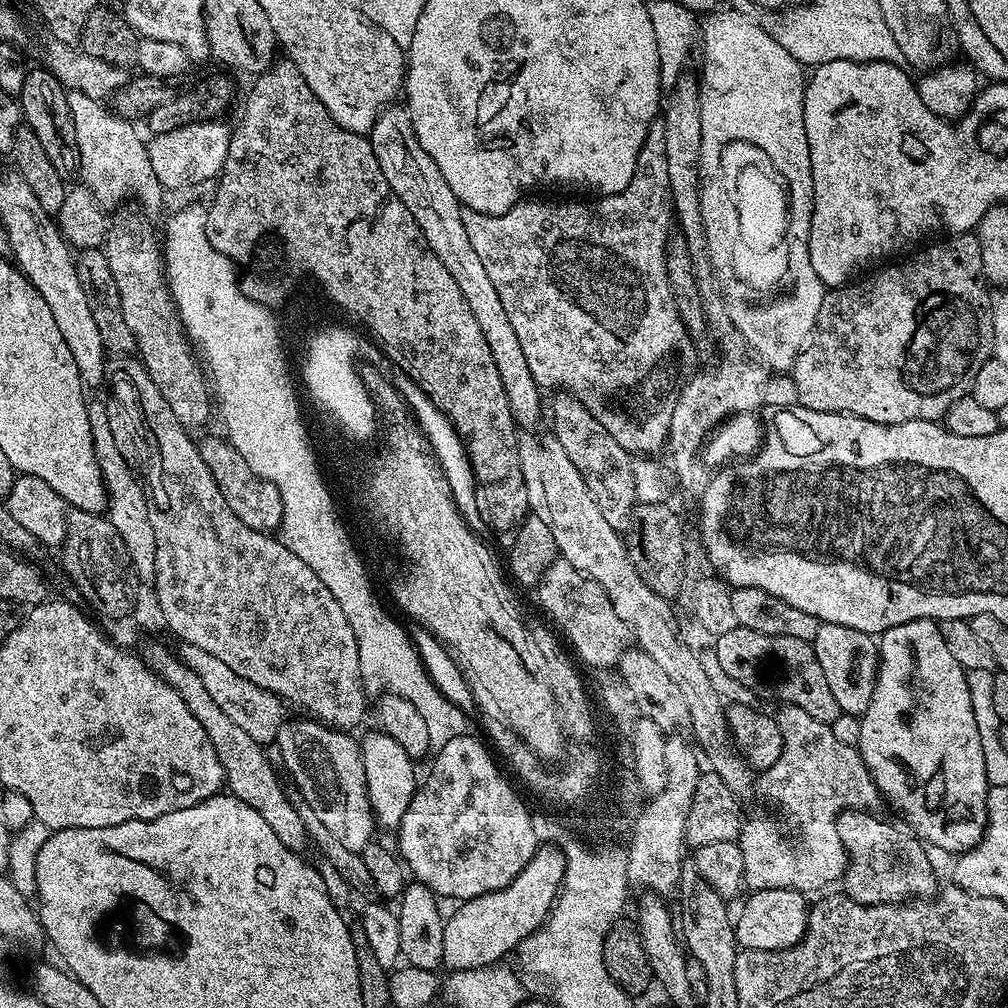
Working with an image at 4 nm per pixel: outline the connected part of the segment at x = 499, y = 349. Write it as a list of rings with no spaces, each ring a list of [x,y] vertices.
[[[396,107],[385,108],[374,122],[370,133],[374,158],[378,158],[378,166],[382,166],[382,174],[386,174],[386,182],[390,182],[394,194],[402,198],[402,206],[414,214],[414,222],[418,222],[418,230],[422,230],[438,262],[442,262],[442,266],[450,270],[450,278],[458,282],[474,318],[478,318],[486,346],[490,346],[490,354],[494,354],[494,366],[498,366],[498,375],[502,378],[512,417],[517,425],[536,426],[540,420],[542,389],[534,382],[534,374],[530,372],[526,354],[522,352],[522,342],[518,342],[518,334],[514,334],[514,326],[510,326],[510,318],[506,318],[506,309],[502,307],[502,298],[498,298],[498,290],[494,290],[494,282],[490,282],[474,246],[470,246],[466,226],[462,226],[460,199],[454,190],[450,190],[450,182],[442,178],[442,170],[434,166],[434,158],[422,150],[422,142],[418,142],[418,134],[407,107]]]

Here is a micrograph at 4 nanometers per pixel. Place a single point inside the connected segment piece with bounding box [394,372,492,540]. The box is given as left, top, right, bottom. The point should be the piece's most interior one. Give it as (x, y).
(448, 447)

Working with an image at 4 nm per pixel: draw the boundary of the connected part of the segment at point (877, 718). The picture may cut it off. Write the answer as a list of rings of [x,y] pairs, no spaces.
[[[935,620],[902,622],[879,637],[880,668],[870,706],[860,717],[860,757],[866,762],[881,797],[904,815],[903,823],[933,849],[959,854],[982,842],[988,825],[986,758],[982,758],[982,738],[974,722],[970,703],[968,673],[950,654]]]

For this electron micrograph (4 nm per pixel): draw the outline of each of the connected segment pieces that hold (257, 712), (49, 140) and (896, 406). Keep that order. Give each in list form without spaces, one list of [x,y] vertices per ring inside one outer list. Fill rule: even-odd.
[[[181,643],[179,647],[180,661],[190,670],[194,670],[198,678],[202,678],[202,683],[206,686],[206,691],[210,693],[210,698],[214,698],[214,706],[219,706],[226,714],[226,718],[234,722],[234,726],[246,730],[246,734],[250,734],[254,742],[258,742],[261,746],[271,745],[280,732],[280,727],[286,723],[285,701],[275,696],[273,692],[262,690],[262,686],[254,686],[254,682],[234,674],[234,670],[230,670],[226,662],[214,658],[214,654],[209,654],[208,651],[193,644]]]
[[[33,67],[26,78],[26,86],[22,86],[18,103],[23,123],[38,134],[38,142],[42,142],[42,150],[46,150],[54,170],[58,170],[65,182],[75,181],[80,175],[78,138],[74,138],[74,118],[70,118],[68,92],[64,85],[47,67]]]
[[[961,232],[949,235],[945,240],[948,240],[945,244],[929,243],[927,245],[929,248],[925,252],[910,257],[905,264],[889,263],[884,266],[889,266],[889,268],[881,267],[876,270],[881,270],[881,272],[873,271],[871,273],[873,276],[869,280],[860,278],[855,282],[843,284],[840,288],[825,291],[822,298],[822,310],[818,310],[818,318],[815,328],[812,329],[812,335],[809,336],[807,344],[804,345],[790,369],[790,375],[797,390],[799,407],[809,408],[815,412],[845,412],[851,416],[879,424],[901,424],[911,420],[940,422],[947,417],[950,406],[954,406],[954,402],[958,402],[963,396],[971,393],[972,383],[978,370],[982,370],[984,363],[993,359],[994,356],[992,351],[994,346],[994,322],[992,321],[994,300],[991,295],[988,297],[990,288],[982,270],[982,246],[978,246],[978,238],[975,234]]]

